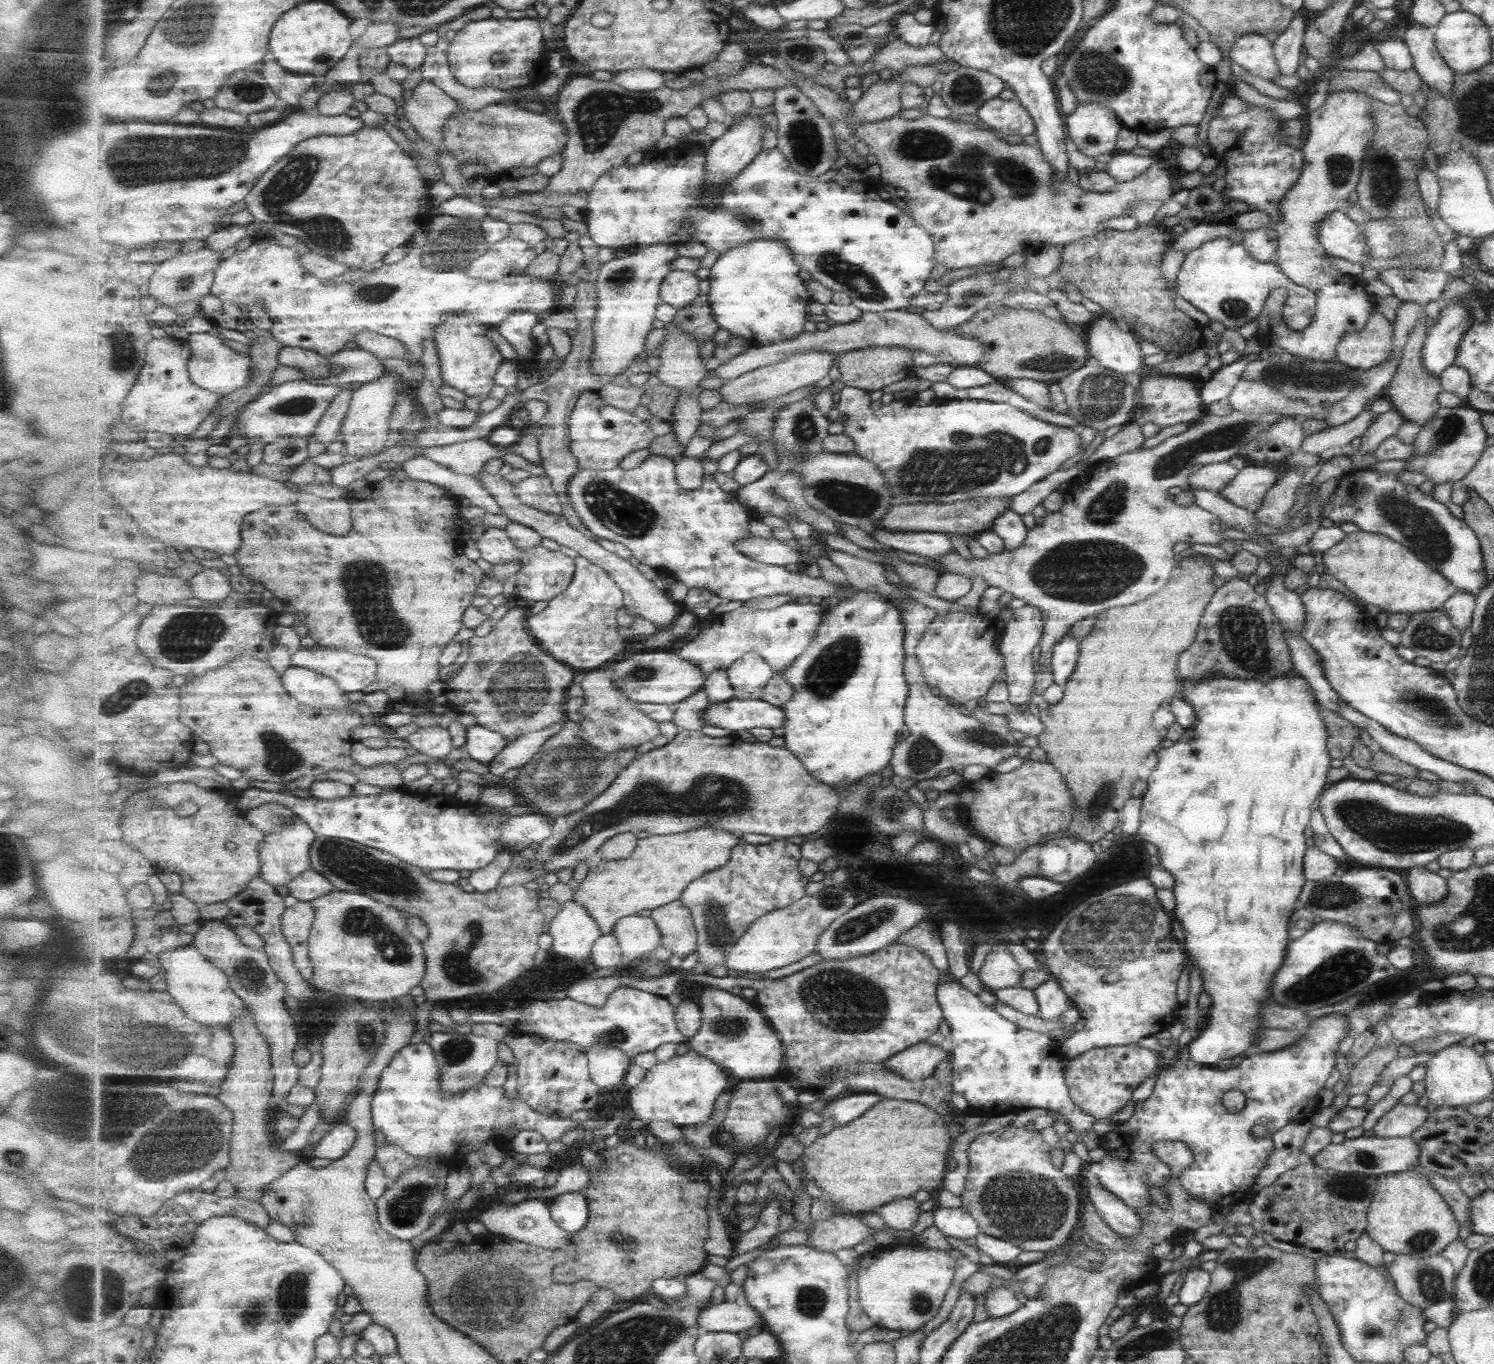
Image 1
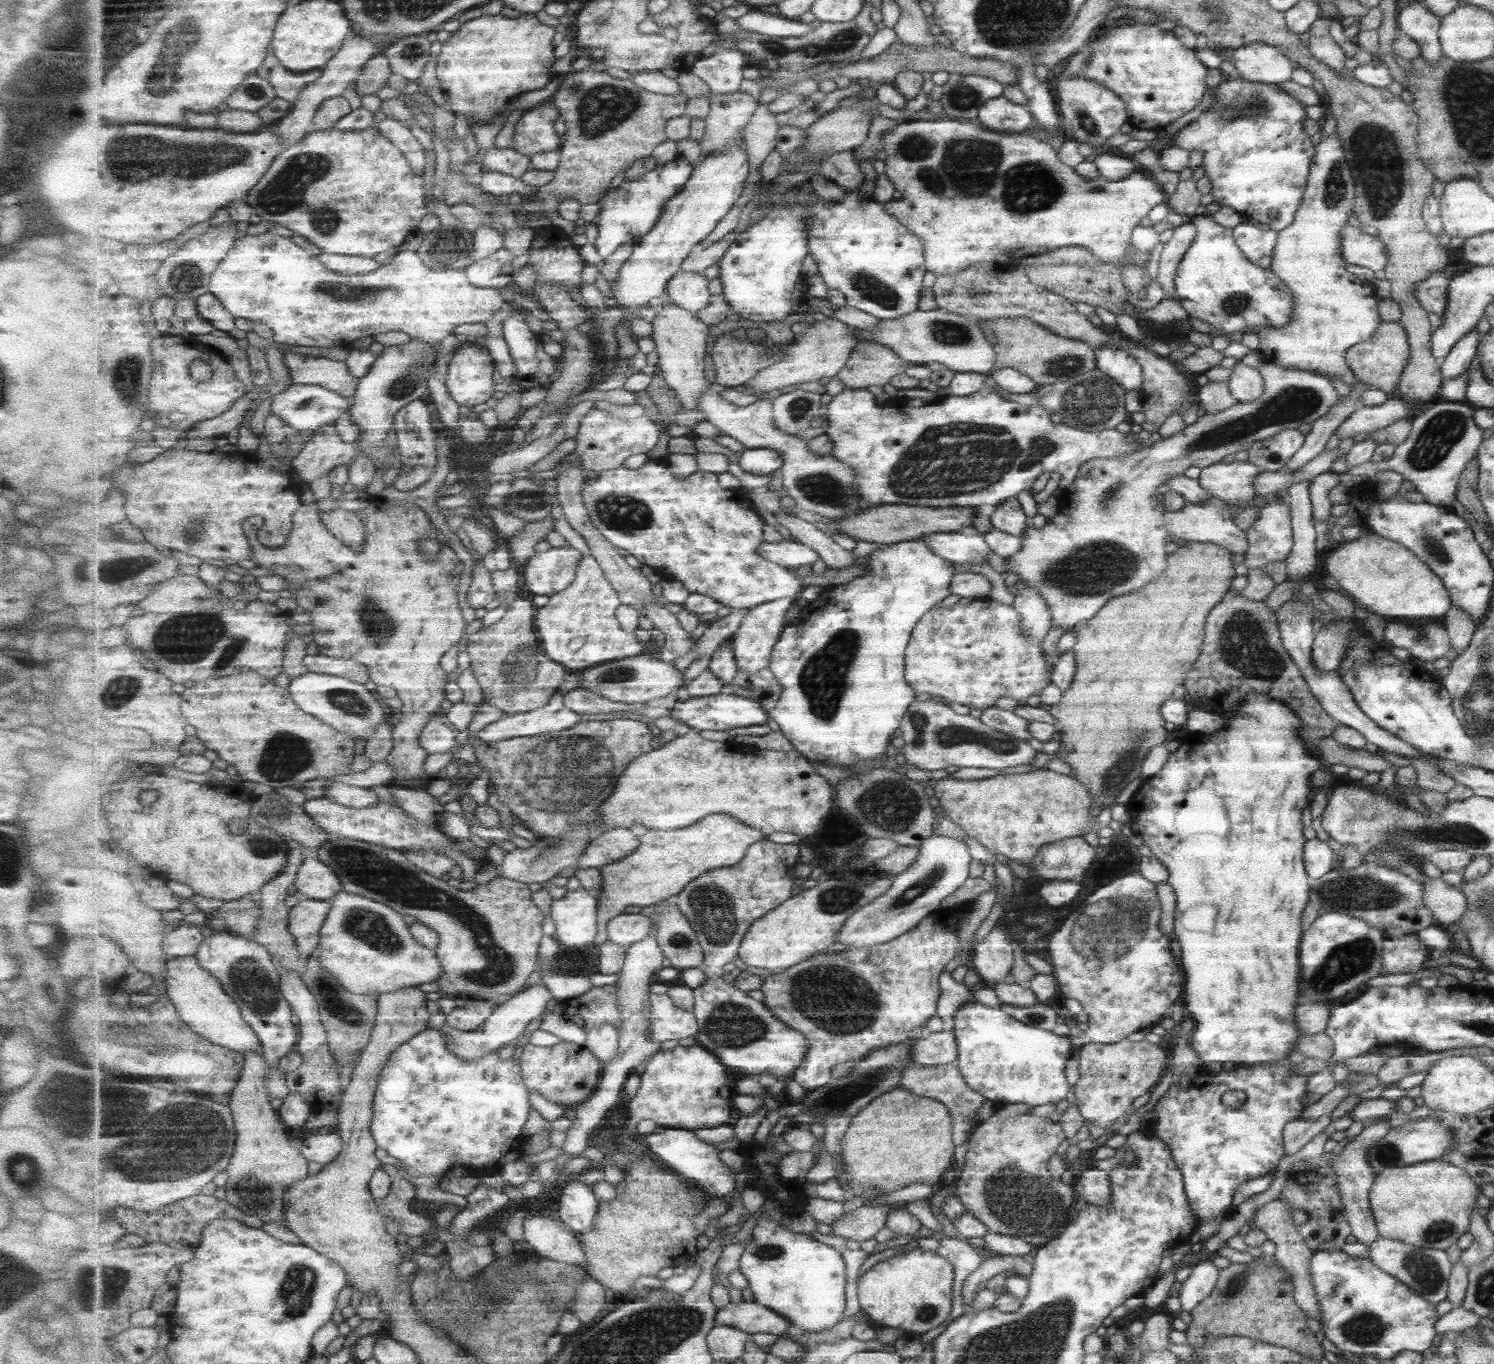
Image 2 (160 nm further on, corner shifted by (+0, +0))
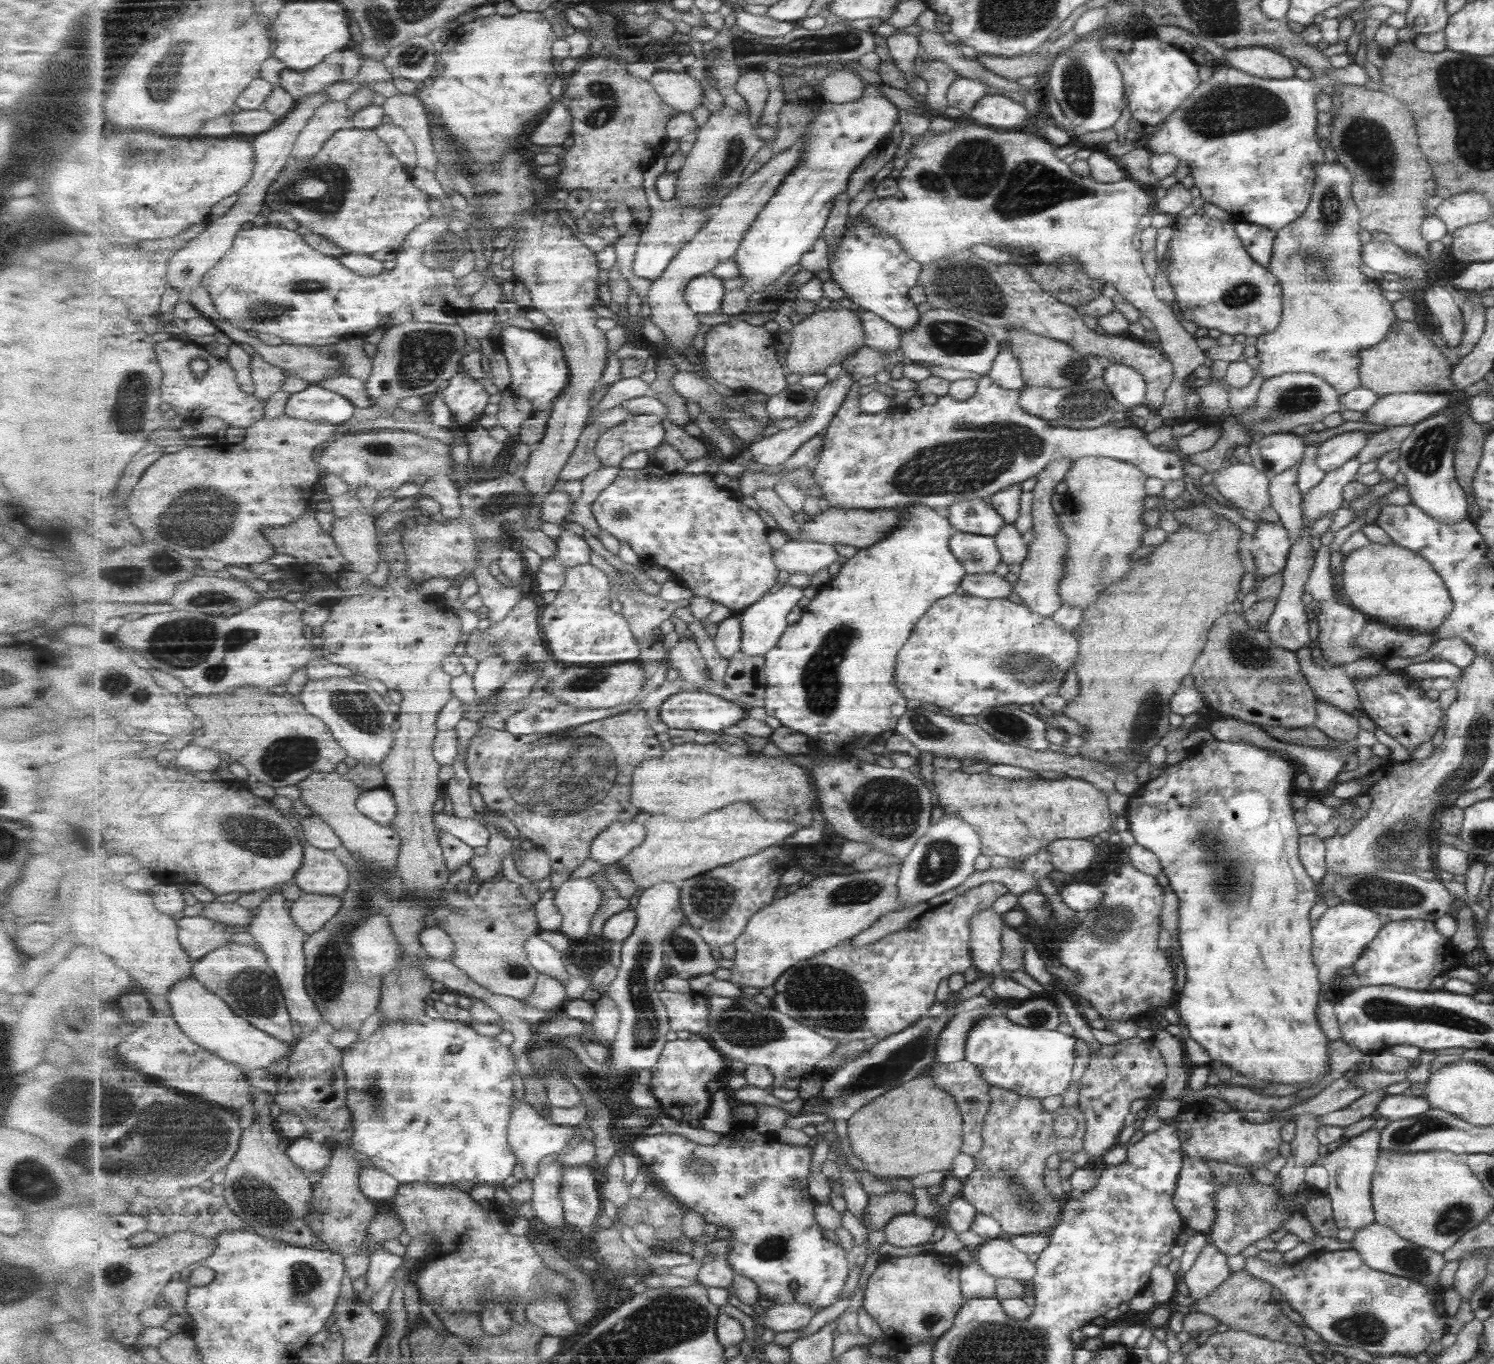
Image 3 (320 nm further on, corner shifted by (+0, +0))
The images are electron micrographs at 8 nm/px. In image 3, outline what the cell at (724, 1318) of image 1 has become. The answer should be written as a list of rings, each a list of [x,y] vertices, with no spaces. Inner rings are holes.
[[[801,1303],[775,1304],[765,1311],[762,1316],[756,1315],[756,1319],[763,1328],[771,1329],[775,1333],[801,1330],[818,1312],[813,1305]]]

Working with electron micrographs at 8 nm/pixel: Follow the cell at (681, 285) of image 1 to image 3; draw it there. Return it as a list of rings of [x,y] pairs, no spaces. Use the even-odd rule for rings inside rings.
[[[703,275],[687,284],[683,299],[697,314],[711,314],[722,310],[727,292],[721,277]]]

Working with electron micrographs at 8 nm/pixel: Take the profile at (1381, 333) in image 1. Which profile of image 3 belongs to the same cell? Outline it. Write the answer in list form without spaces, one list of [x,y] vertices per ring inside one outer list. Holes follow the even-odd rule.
[[[1396,319],[1387,329],[1380,343],[1359,352],[1358,375],[1360,386],[1371,390],[1381,398],[1388,394],[1455,389],[1450,379],[1452,365],[1431,340],[1423,336],[1421,328],[1414,322]]]

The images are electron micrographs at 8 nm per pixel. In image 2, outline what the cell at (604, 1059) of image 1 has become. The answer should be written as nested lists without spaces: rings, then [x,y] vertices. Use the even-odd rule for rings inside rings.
[[[600,1024],[587,1032],[585,1046],[602,1062],[604,1068],[616,1057],[620,1041],[620,1027]]]

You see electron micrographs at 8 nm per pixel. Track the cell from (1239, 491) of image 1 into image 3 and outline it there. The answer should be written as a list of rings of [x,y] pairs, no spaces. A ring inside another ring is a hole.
[[[1367,431],[1342,432],[1319,443],[1315,466],[1323,473],[1333,471],[1351,460],[1366,444]]]

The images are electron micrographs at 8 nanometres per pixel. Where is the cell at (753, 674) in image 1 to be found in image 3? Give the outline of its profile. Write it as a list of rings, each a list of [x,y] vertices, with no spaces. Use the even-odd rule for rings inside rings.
[[[785,584],[778,591],[769,593],[751,607],[738,613],[742,618],[742,643],[741,651],[749,656],[766,656],[772,648],[777,646],[779,639],[789,628],[787,616],[803,598],[803,587]]]

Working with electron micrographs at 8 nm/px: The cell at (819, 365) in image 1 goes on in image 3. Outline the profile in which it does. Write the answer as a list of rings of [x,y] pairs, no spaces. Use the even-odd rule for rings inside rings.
[[[838,306],[837,308],[829,307],[820,311],[815,311],[813,315],[802,317],[792,328],[792,343],[787,353],[787,360],[783,362],[787,374],[796,373],[802,376],[809,376],[809,374],[822,373],[827,366],[831,364],[842,364],[852,356],[856,355],[856,352],[866,345],[866,336],[864,325],[861,324],[861,312]]]

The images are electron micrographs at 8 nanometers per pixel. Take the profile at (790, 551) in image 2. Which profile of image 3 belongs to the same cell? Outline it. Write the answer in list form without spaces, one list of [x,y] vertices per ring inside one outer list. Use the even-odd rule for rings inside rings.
[[[790,539],[774,551],[774,560],[781,572],[812,576],[837,562],[839,554],[830,544]]]

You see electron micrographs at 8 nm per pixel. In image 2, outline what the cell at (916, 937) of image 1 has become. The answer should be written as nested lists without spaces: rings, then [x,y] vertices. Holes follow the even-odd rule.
[[[943,971],[940,976],[941,996],[936,1015],[941,1019],[944,1029],[954,1028],[955,1015],[967,1004],[973,1002],[973,990],[965,984],[958,984],[951,973]]]

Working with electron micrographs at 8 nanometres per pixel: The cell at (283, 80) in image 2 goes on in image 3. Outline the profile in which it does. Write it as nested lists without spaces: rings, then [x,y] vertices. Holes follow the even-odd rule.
[[[323,62],[306,71],[293,71],[289,68],[284,70],[279,87],[283,87],[299,101],[325,91],[327,87],[337,83],[339,78],[341,78],[341,65]]]

